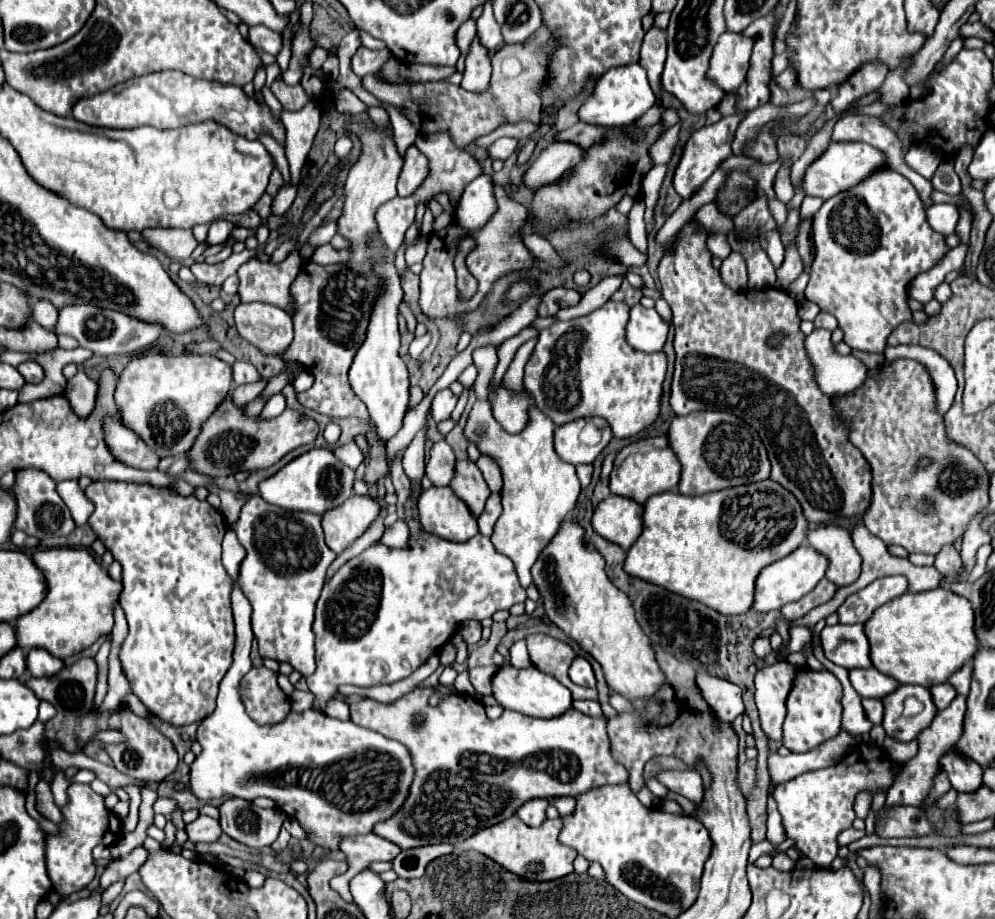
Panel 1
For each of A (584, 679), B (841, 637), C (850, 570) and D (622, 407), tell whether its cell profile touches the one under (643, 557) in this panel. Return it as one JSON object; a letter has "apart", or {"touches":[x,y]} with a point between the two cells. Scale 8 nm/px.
{"A":"apart","B":"apart","C":{"touches":[807,535]},"D":"apart"}

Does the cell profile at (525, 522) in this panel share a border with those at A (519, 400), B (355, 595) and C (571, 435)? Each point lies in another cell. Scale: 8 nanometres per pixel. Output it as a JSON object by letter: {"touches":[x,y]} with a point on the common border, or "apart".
{"A":{"touches":[502,426]},"B":{"touches":[510,561]},"C":{"touches":[557,453]}}

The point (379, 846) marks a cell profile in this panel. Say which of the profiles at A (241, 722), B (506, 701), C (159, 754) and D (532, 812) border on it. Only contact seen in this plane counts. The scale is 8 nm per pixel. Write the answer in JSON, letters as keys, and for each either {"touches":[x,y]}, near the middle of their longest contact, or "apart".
{"A":{"touches":[352,836]},"B":"apart","C":"apart","D":"apart"}

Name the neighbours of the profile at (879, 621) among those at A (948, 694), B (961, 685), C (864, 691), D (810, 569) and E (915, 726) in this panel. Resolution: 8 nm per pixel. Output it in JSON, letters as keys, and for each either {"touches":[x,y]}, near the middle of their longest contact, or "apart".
{"A":{"touches":[939,684]},"B":{"touches":[958,669]},"C":{"touches":[886,674]},"D":"apart","E":{"touches":[915,684]}}

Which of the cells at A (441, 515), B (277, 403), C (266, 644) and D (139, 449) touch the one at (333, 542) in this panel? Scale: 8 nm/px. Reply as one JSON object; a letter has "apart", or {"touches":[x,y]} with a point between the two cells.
{"A":"apart","B":"apart","C":{"touches":[324,537]},"D":"apart"}

